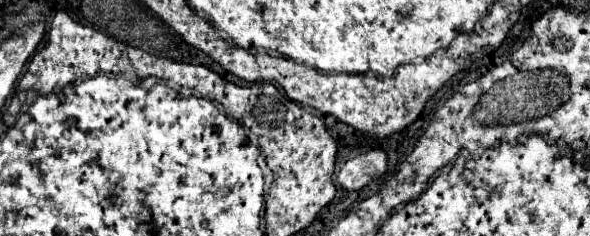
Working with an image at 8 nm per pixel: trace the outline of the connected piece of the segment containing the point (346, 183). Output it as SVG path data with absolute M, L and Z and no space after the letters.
M369 150L345 162L337 174L337 182L345 190L361 190L373 178L385 174L385 170L387 170L387 154L383 150Z

